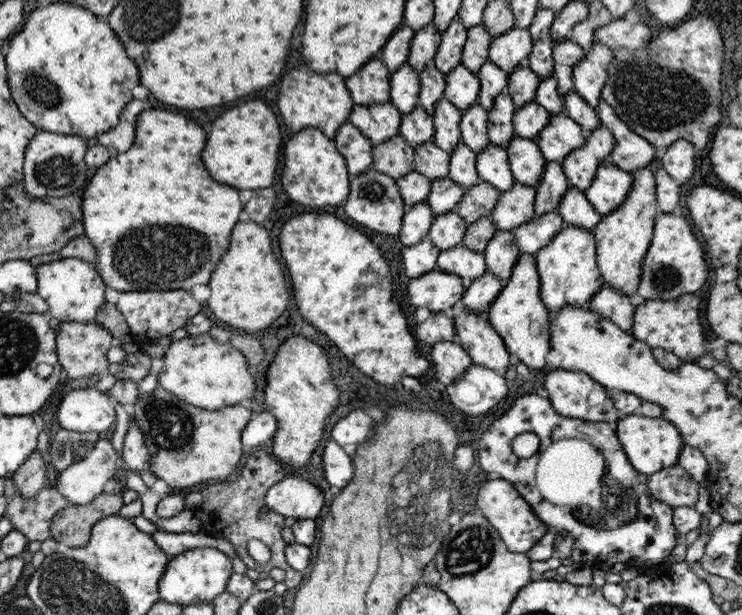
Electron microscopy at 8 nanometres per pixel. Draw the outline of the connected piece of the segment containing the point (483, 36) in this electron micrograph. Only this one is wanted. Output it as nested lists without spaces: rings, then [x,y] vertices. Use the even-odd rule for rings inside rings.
[[[482,24],[466,29],[466,38],[461,48],[461,64],[474,75],[483,62],[487,62],[487,48],[491,37]]]

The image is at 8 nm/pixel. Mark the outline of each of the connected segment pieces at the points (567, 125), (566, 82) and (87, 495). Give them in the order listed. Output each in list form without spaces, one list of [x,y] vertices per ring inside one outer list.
[[[565,113],[550,115],[549,123],[538,135],[536,146],[546,162],[561,162],[576,149],[582,148],[586,134]]]
[[[565,39],[555,42],[553,50],[551,50],[551,56],[553,59],[552,76],[557,85],[556,91],[560,97],[563,97],[573,88],[571,70],[577,62],[583,60],[585,51],[581,46],[577,46],[575,42]]]
[[[100,436],[73,464],[57,474],[54,489],[69,505],[89,504],[95,495],[103,493],[103,486],[113,478],[118,463],[109,437]]]

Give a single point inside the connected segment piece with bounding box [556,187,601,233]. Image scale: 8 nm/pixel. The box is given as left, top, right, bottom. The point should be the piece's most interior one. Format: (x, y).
(573, 208)

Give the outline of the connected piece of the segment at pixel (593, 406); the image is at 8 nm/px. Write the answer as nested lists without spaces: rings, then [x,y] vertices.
[[[556,368],[549,371],[543,381],[543,388],[547,391],[547,398],[553,411],[562,417],[594,422],[616,422],[619,418],[618,410],[613,406],[611,393],[604,386],[595,382],[589,375],[579,371],[566,371]]]

